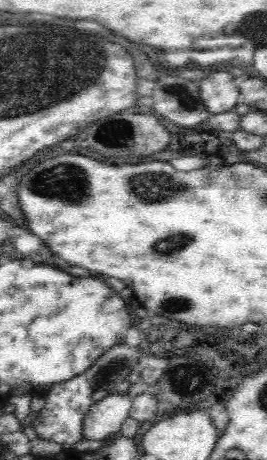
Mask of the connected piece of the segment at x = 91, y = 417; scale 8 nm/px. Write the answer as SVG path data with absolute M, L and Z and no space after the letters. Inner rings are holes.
M113 394L89 409L83 418L82 437L86 441L112 441L129 417L133 400L128 395Z

